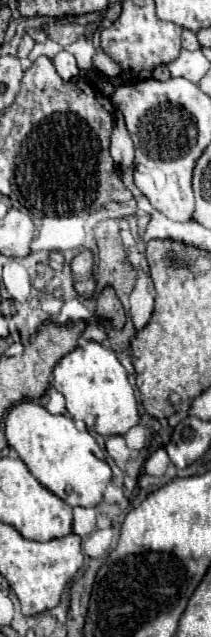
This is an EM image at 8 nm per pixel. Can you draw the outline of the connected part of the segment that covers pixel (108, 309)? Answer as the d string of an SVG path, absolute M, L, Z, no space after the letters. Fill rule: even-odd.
M104 288L96 300L98 300L98 314L108 318L114 328L122 328L124 326L124 308L122 308L120 300L114 296L114 290Z

